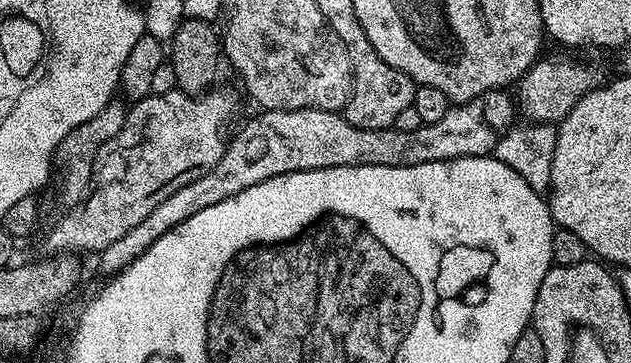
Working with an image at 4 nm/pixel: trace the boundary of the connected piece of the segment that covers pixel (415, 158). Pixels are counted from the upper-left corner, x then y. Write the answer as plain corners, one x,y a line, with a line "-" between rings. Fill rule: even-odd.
507,91
487,92
478,98
474,98
465,104
458,104
449,107
448,113
438,122
433,124
423,124
418,126
418,130
398,130
397,128
383,128
382,130
362,130
354,126
340,112
327,112
318,109
298,109
298,110
272,110
261,111
261,116
256,116
236,137
227,141
224,153
219,162
213,166
202,178
194,178
187,186
182,186
182,190
176,190
166,198
166,202
155,210
150,210
138,226
133,226
118,242
110,242
104,252
99,253
100,268
104,274
115,274
124,268
129,268
133,262
162,234
174,230
174,226
184,224
186,218
194,218
206,206
218,206
218,202
226,202
226,198
236,196
242,190
250,186
258,186
258,182
266,182
275,176
285,176
291,172
309,172
310,170
322,170
323,168
345,168
346,166
414,166
422,162
442,162
443,160
457,160
463,156
487,156
495,153
496,144
501,136
513,127
512,108
514,112
514,100
508,97

